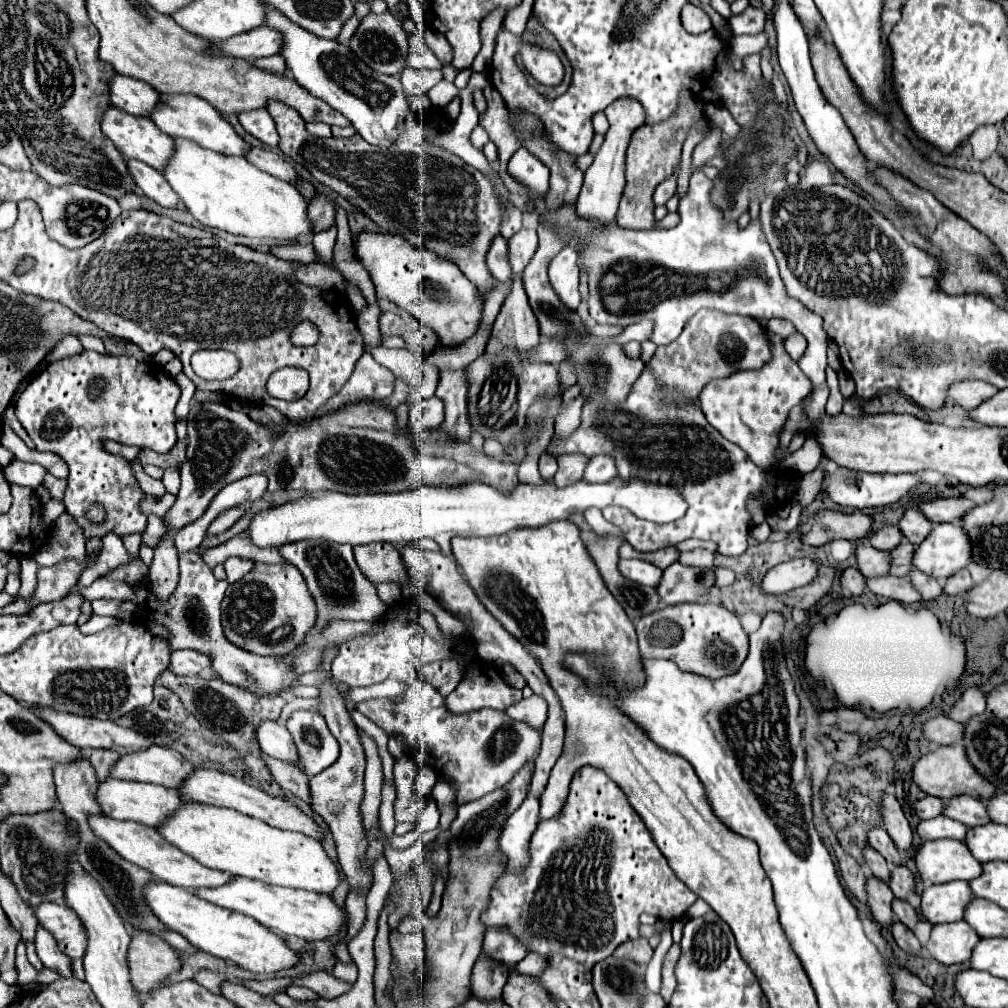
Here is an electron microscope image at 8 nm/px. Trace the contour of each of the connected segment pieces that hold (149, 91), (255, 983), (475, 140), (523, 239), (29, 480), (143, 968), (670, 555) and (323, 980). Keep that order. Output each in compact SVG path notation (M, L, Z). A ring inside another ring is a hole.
M117 74L111 80L111 104L115 108L121 108L129 114L135 116L145 116L149 118L151 112L157 108L157 104L161 102L161 96L145 82L133 80L129 76L121 76Z
M271 978L271 980L247 980L243 982L249 990L259 994L273 994L277 988L285 988L291 984L291 978Z
M477 126L477 128L471 132L471 138L469 138L469 140L471 140L471 144L473 144L475 148L481 150L481 148L489 142L489 136L487 136L487 132L485 132L481 126Z
M521 228L507 240L507 246L509 246L507 256L511 270L513 274L521 274L537 250L537 232L533 228Z
M13 460L13 464L9 464L5 468L7 480L17 486L39 488L45 474L47 474L47 470L43 466L33 462L21 462L21 460Z
M139 932L129 946L129 970L137 992L149 994L159 982L181 970L181 958L161 936Z
M669 546L669 548L663 548L663 550L657 550L657 552L649 552L649 562L651 564L657 564L659 568L667 568L671 566L677 558L679 558L679 550L675 546Z
M315 972L309 976L297 978L293 984L305 986L305 988L317 992L321 998L337 998L337 996L341 996L353 988L353 984L335 978L331 972Z

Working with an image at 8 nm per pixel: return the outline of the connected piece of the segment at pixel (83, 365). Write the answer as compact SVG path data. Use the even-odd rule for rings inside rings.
M85 350L81 356L59 360L49 364L35 380L27 384L27 388L21 392L17 400L17 418L35 442L37 450L41 452L53 452L59 454L67 466L67 488L63 496L65 510L75 518L79 526L85 526L85 538L103 538L109 532L117 532L117 536L143 532L147 526L147 516L141 512L141 500L143 490L139 488L139 482L135 478L135 472L131 464L115 454L109 454L103 448L105 440L115 440L119 444L133 444L139 448L149 448L153 452L166 454L171 451L177 442L175 406L179 402L181 392L177 390L177 384L173 378L169 378L163 370L163 366L155 366L151 362L139 362L129 356L103 356L93 350ZM103 380L105 388L97 396L97 400L91 398L91 382ZM91 504L103 504L107 510L105 524L91 524L85 518L85 510Z

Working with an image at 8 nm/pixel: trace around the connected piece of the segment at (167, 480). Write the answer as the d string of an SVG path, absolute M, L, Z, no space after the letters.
M173 467L171 470L167 470L165 476L163 476L163 484L165 484L165 488L167 488L169 494L177 494L180 489L180 473L176 469L178 468Z

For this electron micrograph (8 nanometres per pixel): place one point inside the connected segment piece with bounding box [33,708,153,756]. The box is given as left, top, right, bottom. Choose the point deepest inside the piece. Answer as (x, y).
(87, 733)

